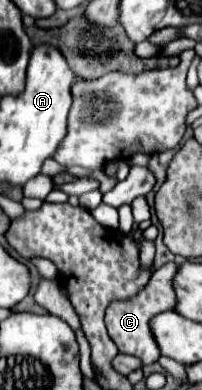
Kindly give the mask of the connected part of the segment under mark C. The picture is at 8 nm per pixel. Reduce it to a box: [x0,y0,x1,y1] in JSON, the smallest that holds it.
[106,262,178,364]

